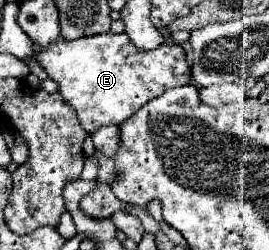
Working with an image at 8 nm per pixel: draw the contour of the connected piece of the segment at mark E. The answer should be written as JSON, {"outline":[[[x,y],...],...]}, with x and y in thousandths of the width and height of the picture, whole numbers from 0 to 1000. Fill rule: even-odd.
{"outline":[[[416,124],[275,164],[216,148],[164,196],[126,172],[126,236],[216,332],[238,412],[283,444],[290,492],[327,532],[349,532],[379,500],[446,500],[632,348],[706,332],[706,268],[669,180],[602,172],[565,204],[520,204],[461,132]]]}

